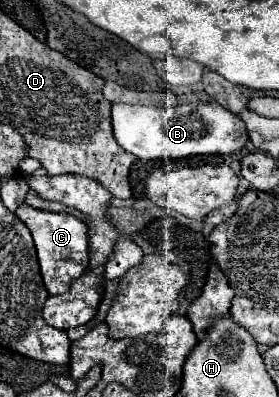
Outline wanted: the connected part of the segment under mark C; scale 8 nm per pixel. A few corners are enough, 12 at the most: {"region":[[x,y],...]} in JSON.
{"region":[[16,211],[44,285],[66,293],[88,267],[86,225],[70,213]]}

